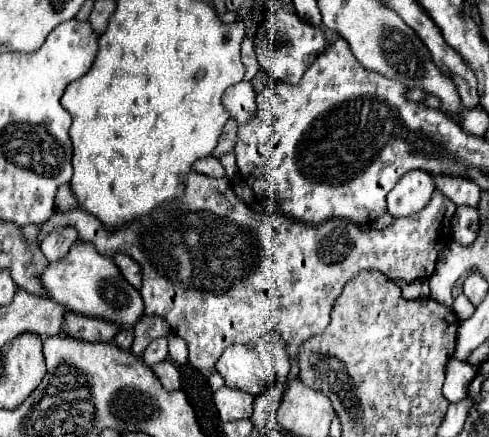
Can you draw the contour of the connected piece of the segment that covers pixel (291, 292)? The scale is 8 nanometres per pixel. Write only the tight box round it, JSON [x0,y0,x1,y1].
[38,172,456,370]

